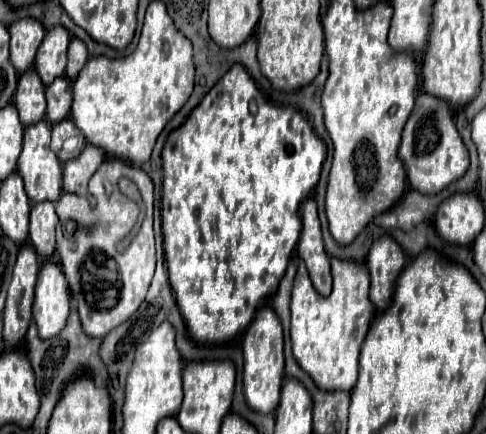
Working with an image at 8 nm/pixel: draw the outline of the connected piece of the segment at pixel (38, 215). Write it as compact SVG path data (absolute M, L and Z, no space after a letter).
M44 201L40 205L32 205L28 243L34 247L34 251L42 259L48 259L56 249L54 223L56 223L54 205L48 205L48 201Z

